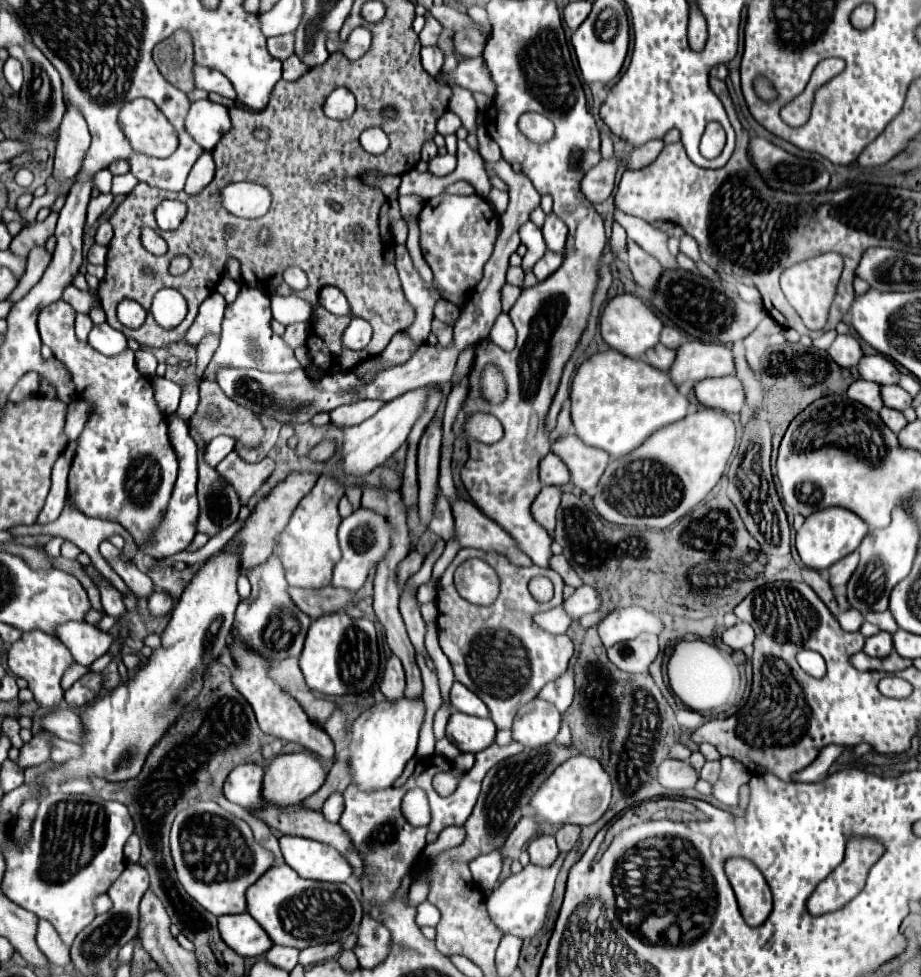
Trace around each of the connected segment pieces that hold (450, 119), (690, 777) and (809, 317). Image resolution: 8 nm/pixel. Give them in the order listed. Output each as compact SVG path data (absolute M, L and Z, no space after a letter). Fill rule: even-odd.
M446 111L440 119L438 119L438 133L440 135L450 135L450 133L456 133L458 129L462 127L462 121L460 121L460 117L456 115L456 113L452 113L452 111Z
M666 759L660 763L658 769L658 781L666 789L682 791L682 789L692 789L698 781L696 769L688 761L678 761L678 759Z
M830 251L830 253L816 255L812 259L800 261L782 271L782 275L780 275L782 291L784 291L786 299L790 301L790 305L796 309L796 313L802 317L802 321L808 329L822 329L826 325L828 311L830 311L830 305L836 295L836 285L838 285L842 267L844 267L842 255Z

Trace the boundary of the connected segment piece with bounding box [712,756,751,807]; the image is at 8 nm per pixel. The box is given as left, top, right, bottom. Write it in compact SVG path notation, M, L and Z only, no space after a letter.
M722 757L720 763L722 763L722 771L720 771L718 783L714 783L714 793L712 795L728 807L738 807L739 789L749 782L751 774L742 763L734 758Z

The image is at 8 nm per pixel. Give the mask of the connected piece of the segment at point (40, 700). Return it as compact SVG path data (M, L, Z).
M40 631L24 633L8 649L8 669L12 671L12 675L28 681L28 687L34 691L34 701L44 709L56 709L60 705L62 695L64 695L60 687L60 679L72 663L74 659L68 653L68 647L62 641L48 637L46 633L40 633Z

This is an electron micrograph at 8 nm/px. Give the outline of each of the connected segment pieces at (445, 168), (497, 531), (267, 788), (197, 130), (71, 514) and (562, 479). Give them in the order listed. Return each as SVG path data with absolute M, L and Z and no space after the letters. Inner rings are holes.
M446 153L446 155L438 155L438 157L434 157L430 163L428 163L428 171L432 173L432 175L448 175L448 173L452 173L456 169L456 157L454 155L450 155L450 153Z
M458 495L456 501L452 503L452 515L454 515L454 527L456 527L454 537L446 543L446 549L444 549L442 557L434 563L434 573L432 573L430 583L426 583L418 589L418 603L428 603L428 601L436 599L436 595L434 595L436 593L436 581L440 579L440 575L444 573L448 563L452 561L452 555L456 555L460 547L478 547L478 549L486 549L486 551L498 551L498 553L504 553L514 565L532 565L532 559L524 553L520 553L520 549L512 541L512 537L500 525L496 525L492 519L488 519L484 513L480 513L480 509L476 509L474 503L468 503Z
M310 753L274 757L262 777L262 799L276 805L300 805L324 783L324 769Z
M210 99L194 101L186 115L186 129L204 151L212 151L220 137L232 127L228 109Z
M66 501L66 507L62 511L62 515L48 525L30 525L28 527L28 535L40 535L40 533L48 533L48 535L58 535L66 541L72 541L76 547L80 547L84 553L88 553L88 557L92 559L92 565L106 577L112 581L112 585L118 591L126 591L130 593L130 589L126 589L126 585L122 583L122 579L114 573L114 569L108 565L108 561L100 555L98 545L108 539L110 535L116 535L122 527L114 521L104 521L104 519L92 519L92 517L84 517L80 511L72 509L70 503Z
M548 453L540 461L540 481L542 485L566 485L570 481L566 465L554 453Z

